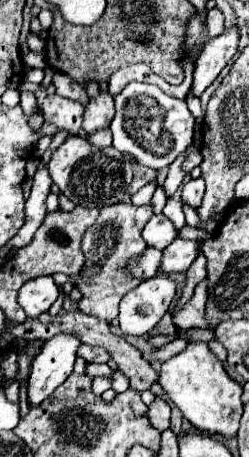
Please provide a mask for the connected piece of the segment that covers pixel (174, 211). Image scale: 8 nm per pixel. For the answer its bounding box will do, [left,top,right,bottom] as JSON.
[164,198,186,228]

